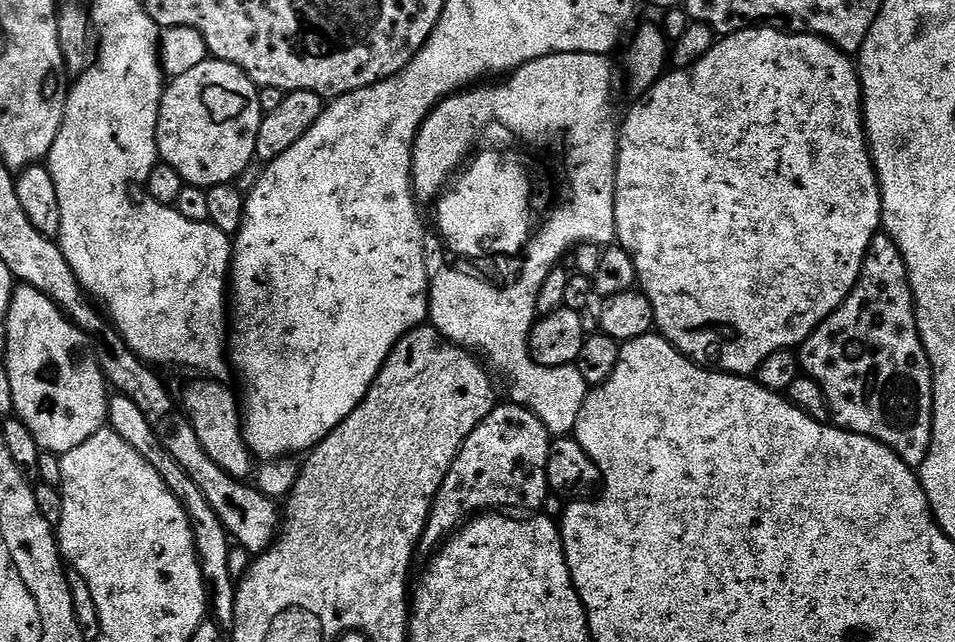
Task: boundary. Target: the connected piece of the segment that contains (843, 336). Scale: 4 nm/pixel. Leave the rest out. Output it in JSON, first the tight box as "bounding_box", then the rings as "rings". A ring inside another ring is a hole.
{"bounding_box":[798,234,932,470],"rings":[[[878,234],[872,239],[856,287],[799,345],[798,359],[801,369],[822,386],[839,427],[888,445],[913,470],[919,469],[932,449],[932,363],[920,341],[908,267],[892,236]]]}

